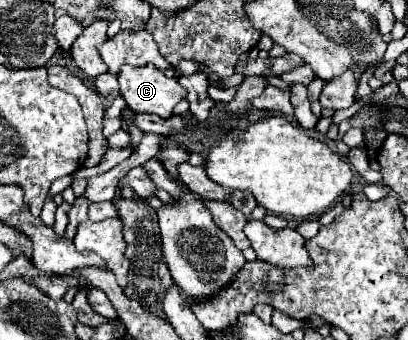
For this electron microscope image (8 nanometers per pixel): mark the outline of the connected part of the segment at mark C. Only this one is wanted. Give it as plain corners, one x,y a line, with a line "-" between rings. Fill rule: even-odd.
153,64
123,66
117,74
121,96
135,112
169,118
177,102
187,98
187,90
175,76
165,76

